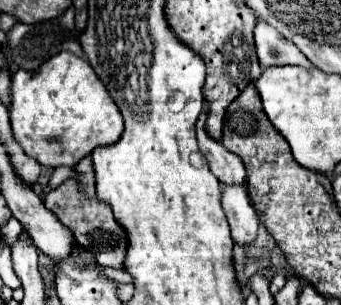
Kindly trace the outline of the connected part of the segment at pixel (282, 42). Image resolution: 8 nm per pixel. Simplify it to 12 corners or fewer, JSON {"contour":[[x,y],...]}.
{"contour":[[262,19],[254,43],[262,67],[310,67],[290,39]]}

